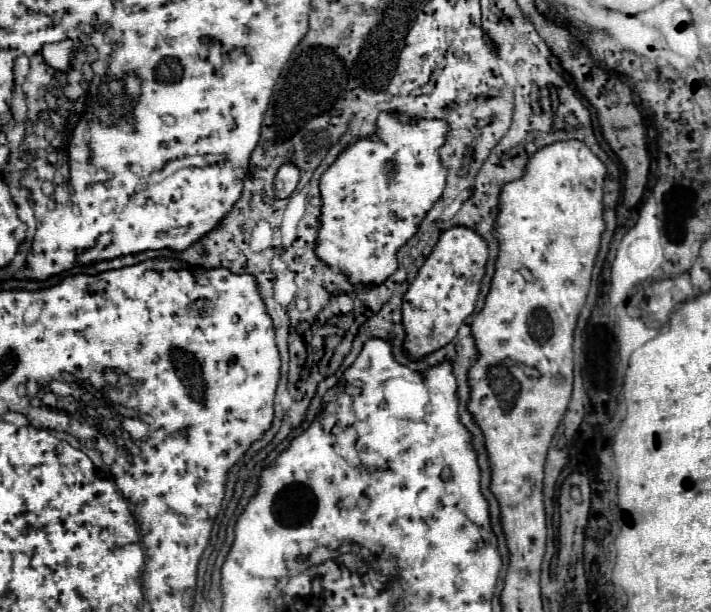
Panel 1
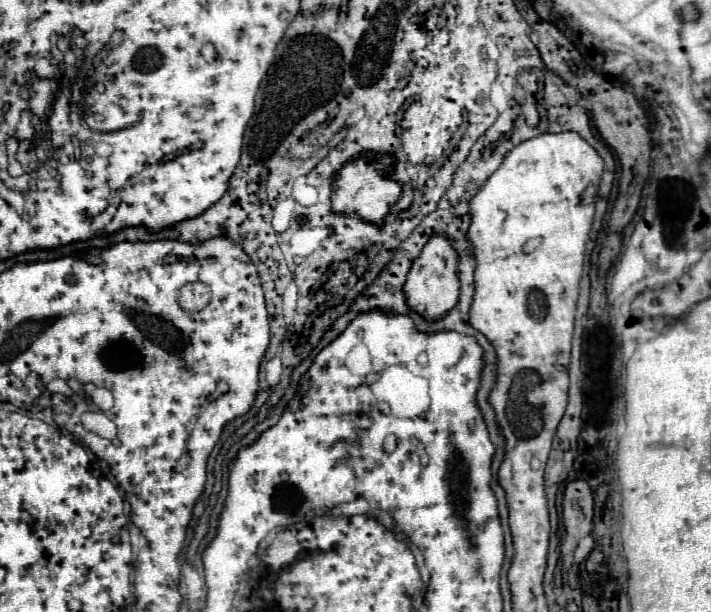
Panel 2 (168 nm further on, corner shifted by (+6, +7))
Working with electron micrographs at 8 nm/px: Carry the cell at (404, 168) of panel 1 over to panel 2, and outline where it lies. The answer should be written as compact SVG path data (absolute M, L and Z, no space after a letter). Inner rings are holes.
M376 155L376 157L356 157L348 165L344 165L338 177L334 179L336 193L332 195L332 209L338 213L358 213L364 221L382 225L388 207L394 205L402 193L396 181L386 179L386 173L390 171L392 163L394 163L392 157Z

